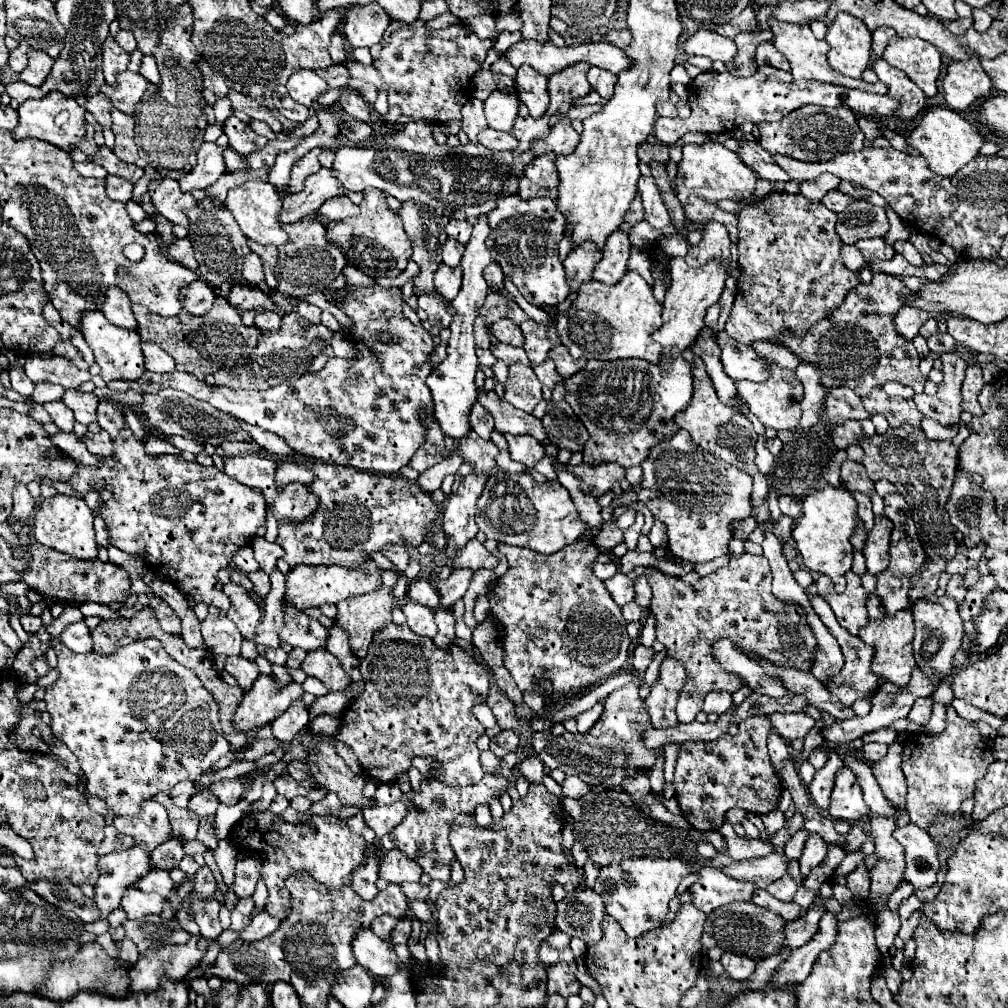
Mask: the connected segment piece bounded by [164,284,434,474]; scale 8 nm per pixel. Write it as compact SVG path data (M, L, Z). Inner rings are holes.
M374 284L374 286L370 286L370 288L352 288L348 300L344 300L344 304L342 304L340 308L342 308L352 320L356 320L356 332L352 334L352 340L356 340L354 346L358 348L356 360L342 360L342 358L336 358L336 356L334 356L334 358L330 358L330 360L326 362L326 366L324 366L322 370L314 372L314 374L304 374L304 376L300 376L300 378L294 380L294 382L280 384L280 386L274 386L274 388L268 388L268 390L228 390L228 388L220 388L220 386L208 388L202 380L196 380L196 376L188 374L188 372L178 372L178 370L166 374L166 376L168 376L168 382L166 382L168 386L164 386L164 388L182 390L182 392L186 392L186 394L190 394L190 396L194 396L194 398L198 398L198 400L204 400L204 402L212 404L214 408L218 408L218 410L222 410L222 412L226 412L226 414L238 416L238 418L246 420L248 424L260 426L260 428L264 428L264 430L268 430L268 432L280 436L280 438L282 438L292 450L296 450L298 454L304 454L304 456L310 456L310 458L318 458L318 460L324 460L324 462L334 462L334 464L352 466L352 468L358 468L358 470L372 470L372 472L378 472L378 474L396 474L402 466L408 464L408 460L412 458L412 454L414 454L414 452L420 448L420 444L424 442L424 428L422 428L422 424L420 424L418 410L420 410L420 408L428 410L428 406L430 406L430 402L432 402L430 390L428 390L428 386L426 386L426 382L424 382L426 376L432 372L432 366L428 364L428 354L432 354L432 350L434 350L432 336L430 336L430 332L424 330L420 324L412 324L408 318L402 316L402 292L400 292L400 288L382 288L382 286L378 286L378 284ZM378 330L390 332L392 336L396 336L398 342L394 342L394 344L384 344L384 342L376 340L376 332L378 332Z

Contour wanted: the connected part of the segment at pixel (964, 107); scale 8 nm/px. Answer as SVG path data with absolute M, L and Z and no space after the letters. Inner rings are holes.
M970 54L966 62L952 62L944 76L944 98L956 112L970 112L974 102L990 96L992 80L984 72L980 58Z

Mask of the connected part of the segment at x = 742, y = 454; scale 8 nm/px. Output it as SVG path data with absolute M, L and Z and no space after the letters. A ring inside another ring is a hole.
M686 348L682 356L692 364L694 396L692 396L690 406L688 406L684 412L676 414L676 418L674 418L676 424L678 424L680 428L688 430L690 436L692 436L692 440L694 440L698 446L702 446L704 450L712 452L714 456L722 458L724 462L728 462L728 464L732 464L732 466L736 466L736 468L740 468L740 470L752 474L752 478L754 478L752 500L754 500L754 504L760 504L760 508L758 508L758 512L754 514L754 518L756 518L756 522L766 522L768 516L770 516L770 514L768 514L768 506L766 506L766 502L764 502L764 500L766 500L766 494L768 494L768 478L762 476L762 472L758 470L758 466L756 466L756 462L754 462L754 456L756 456L756 452L754 452L756 432L754 432L754 428L752 428L752 422L750 422L744 414L740 414L740 412L728 408L726 404L720 404L720 398L716 396L716 392L714 392L714 388L712 388L712 380L708 380L708 374L706 374L706 368L704 368L704 362L700 360L700 356L696 356L690 348Z

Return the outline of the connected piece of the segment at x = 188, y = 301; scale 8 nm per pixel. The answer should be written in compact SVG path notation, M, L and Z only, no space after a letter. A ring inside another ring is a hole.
M196 280L192 284L188 284L184 290L184 308L192 314L192 316L204 316L212 304L214 304L214 290L202 282L202 280Z

